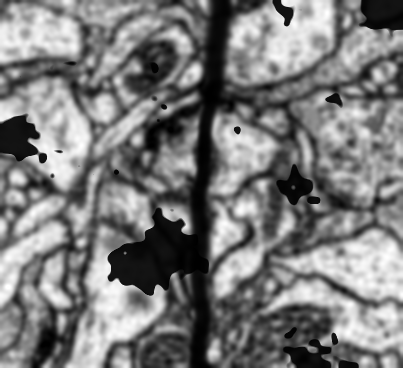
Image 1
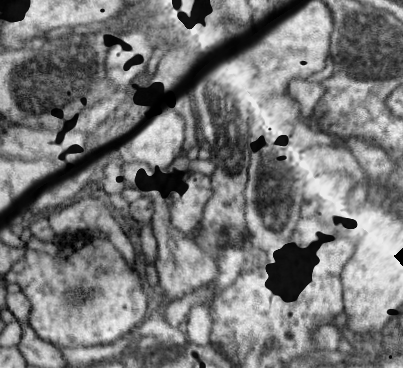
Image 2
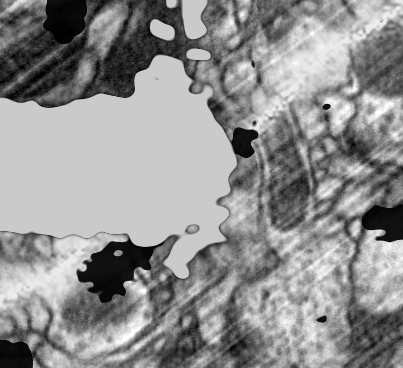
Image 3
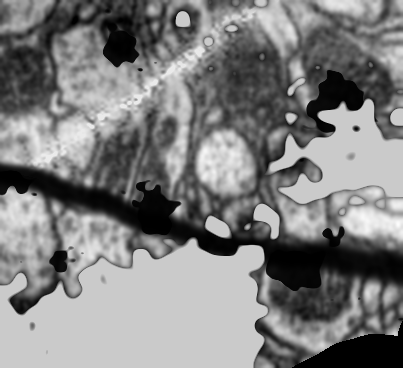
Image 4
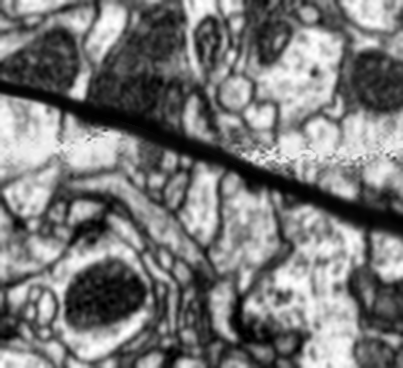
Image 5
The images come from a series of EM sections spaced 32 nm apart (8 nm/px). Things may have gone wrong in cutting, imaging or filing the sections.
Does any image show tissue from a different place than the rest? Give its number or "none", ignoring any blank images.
1

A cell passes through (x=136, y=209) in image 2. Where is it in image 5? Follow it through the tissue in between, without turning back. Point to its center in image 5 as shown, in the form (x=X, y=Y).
(x=174, y=194)

